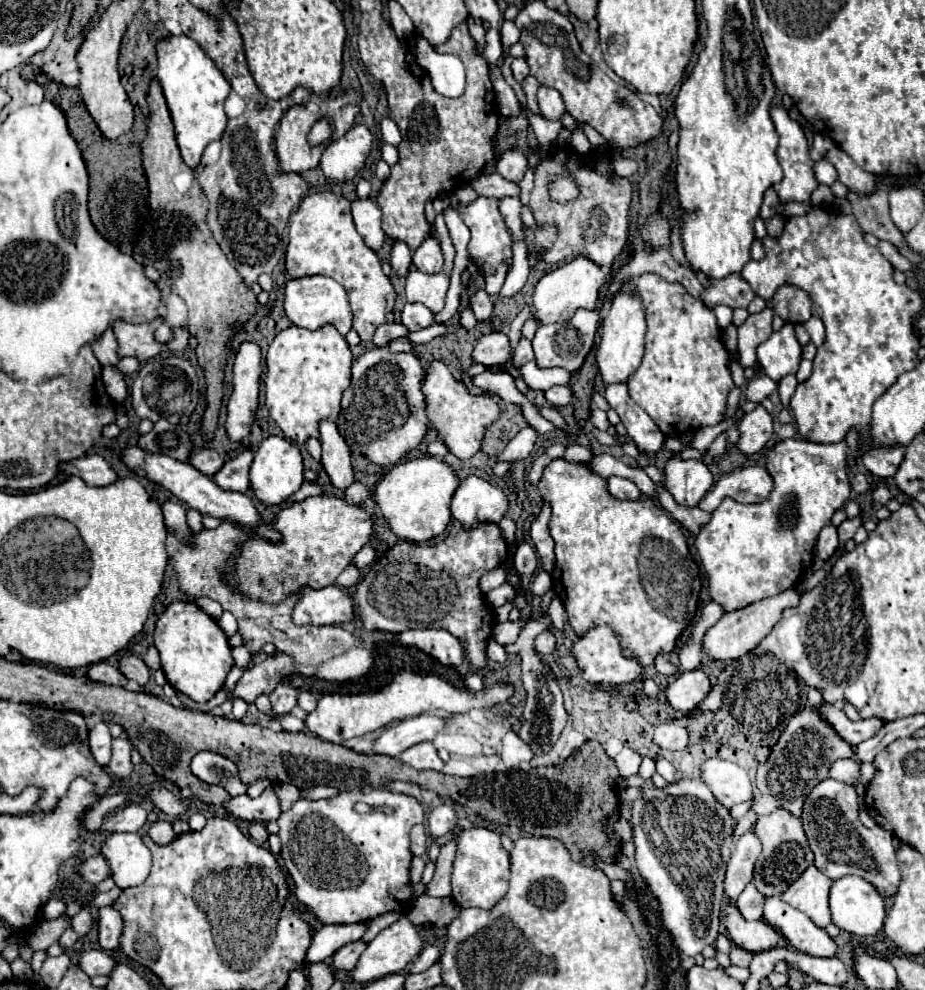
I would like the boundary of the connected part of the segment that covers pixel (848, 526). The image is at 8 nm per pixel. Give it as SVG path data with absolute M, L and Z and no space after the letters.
M861 514L859 516L855 516L855 518L847 518L837 530L839 530L839 550L843 550L843 544L849 540L849 538L853 538L853 534L855 534L855 530L859 528L863 524L863 518L861 518Z

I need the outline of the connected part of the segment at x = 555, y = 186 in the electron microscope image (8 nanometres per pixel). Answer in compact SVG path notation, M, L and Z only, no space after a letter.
M567 170L563 174L559 174L559 178L549 186L549 190L551 190L551 198L557 202L567 202L567 200L579 196L579 188L573 184Z

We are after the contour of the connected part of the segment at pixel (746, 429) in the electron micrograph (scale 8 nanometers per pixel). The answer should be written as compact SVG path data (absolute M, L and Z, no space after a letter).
M757 404L757 408L739 422L739 430L739 450L745 454L755 454L773 434L773 416L763 408L763 404Z

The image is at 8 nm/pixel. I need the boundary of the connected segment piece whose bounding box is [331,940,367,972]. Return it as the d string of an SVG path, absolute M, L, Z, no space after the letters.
M361 940L343 946L341 950L337 950L337 952L333 954L333 964L331 964L331 968L337 970L337 972L347 972L347 970L355 968L355 962L359 960L359 954L365 950L365 946L367 946L367 944L363 944Z

